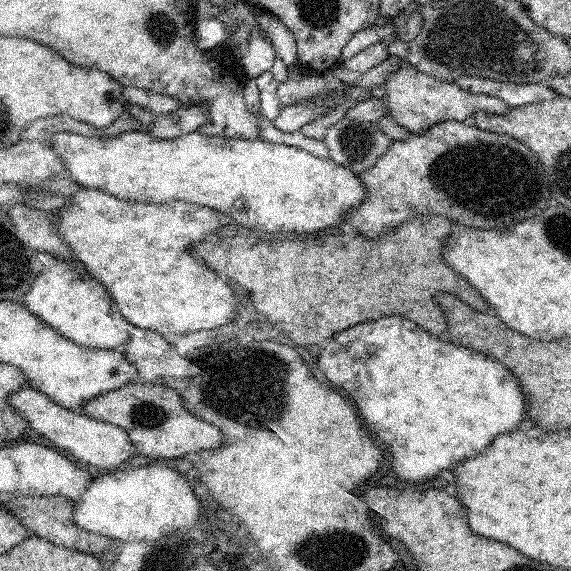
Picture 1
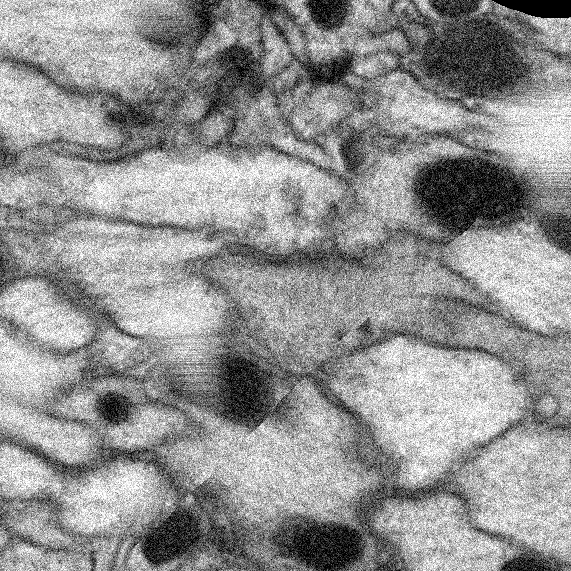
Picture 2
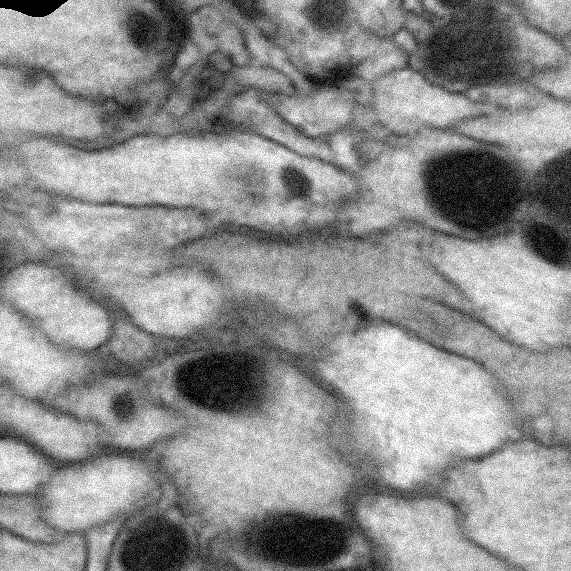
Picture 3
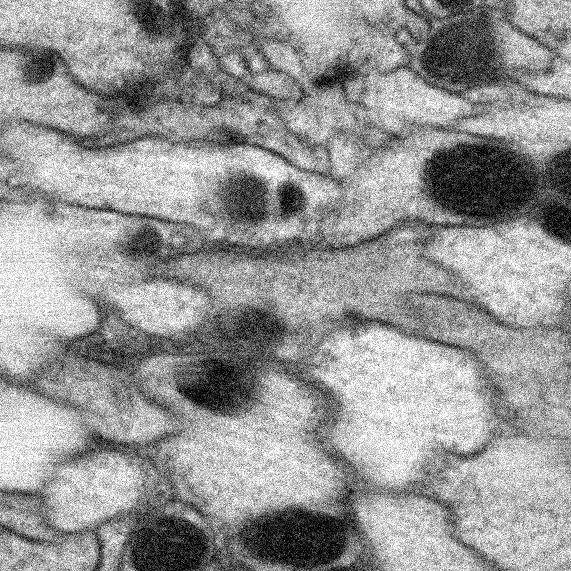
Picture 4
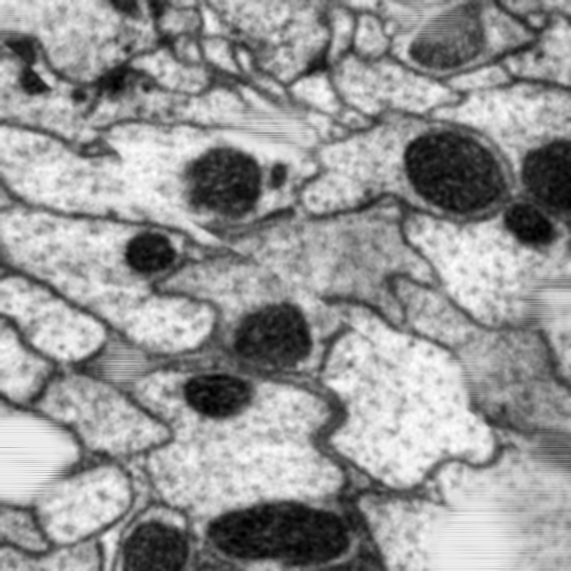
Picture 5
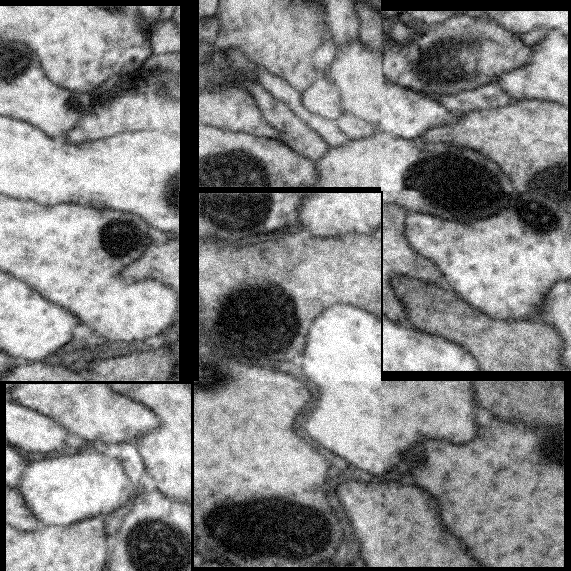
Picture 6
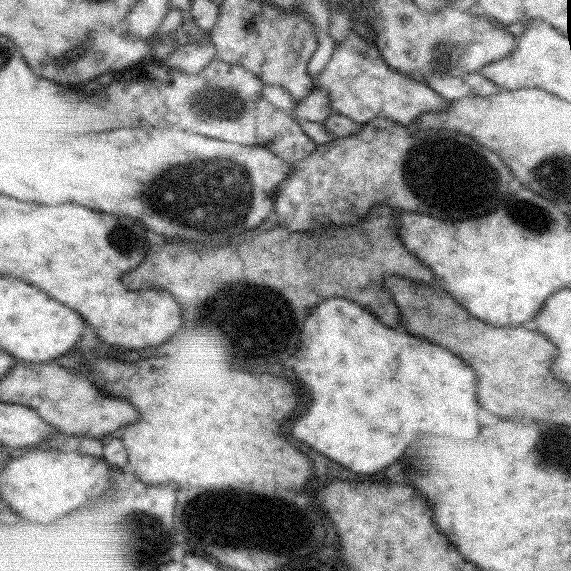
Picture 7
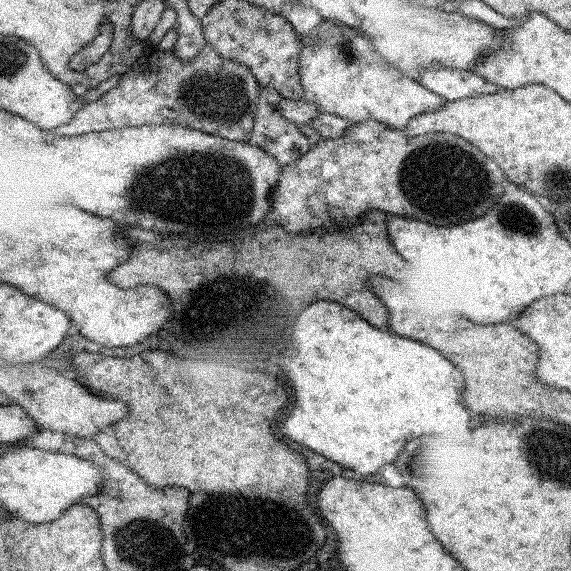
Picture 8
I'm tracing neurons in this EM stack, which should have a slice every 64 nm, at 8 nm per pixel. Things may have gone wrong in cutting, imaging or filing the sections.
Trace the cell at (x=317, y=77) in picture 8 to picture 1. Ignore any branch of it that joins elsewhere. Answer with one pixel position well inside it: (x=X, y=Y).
(x=417, y=101)

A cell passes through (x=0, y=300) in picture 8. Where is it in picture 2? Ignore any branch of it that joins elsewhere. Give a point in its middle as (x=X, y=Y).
(x=35, y=305)

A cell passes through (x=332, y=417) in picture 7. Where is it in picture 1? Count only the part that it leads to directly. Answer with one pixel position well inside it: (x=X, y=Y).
(x=434, y=404)

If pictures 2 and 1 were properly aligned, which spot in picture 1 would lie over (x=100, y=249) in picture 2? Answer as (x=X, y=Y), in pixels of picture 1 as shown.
(x=87, y=225)

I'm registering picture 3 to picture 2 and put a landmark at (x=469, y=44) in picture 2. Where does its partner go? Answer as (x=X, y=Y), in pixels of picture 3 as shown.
(x=473, y=32)

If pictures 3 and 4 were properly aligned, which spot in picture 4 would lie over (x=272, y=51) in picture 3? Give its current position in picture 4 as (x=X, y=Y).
(x=285, y=54)

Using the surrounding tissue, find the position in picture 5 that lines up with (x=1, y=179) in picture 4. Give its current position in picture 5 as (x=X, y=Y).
(x=2, y=188)

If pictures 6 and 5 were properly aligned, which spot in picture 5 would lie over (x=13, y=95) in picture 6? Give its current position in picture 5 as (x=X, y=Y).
(x=33, y=106)

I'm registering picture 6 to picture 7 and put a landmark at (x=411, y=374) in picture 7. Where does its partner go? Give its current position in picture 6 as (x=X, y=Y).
(x=407, y=365)

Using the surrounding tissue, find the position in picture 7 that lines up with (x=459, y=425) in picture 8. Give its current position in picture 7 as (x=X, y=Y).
(x=461, y=422)

